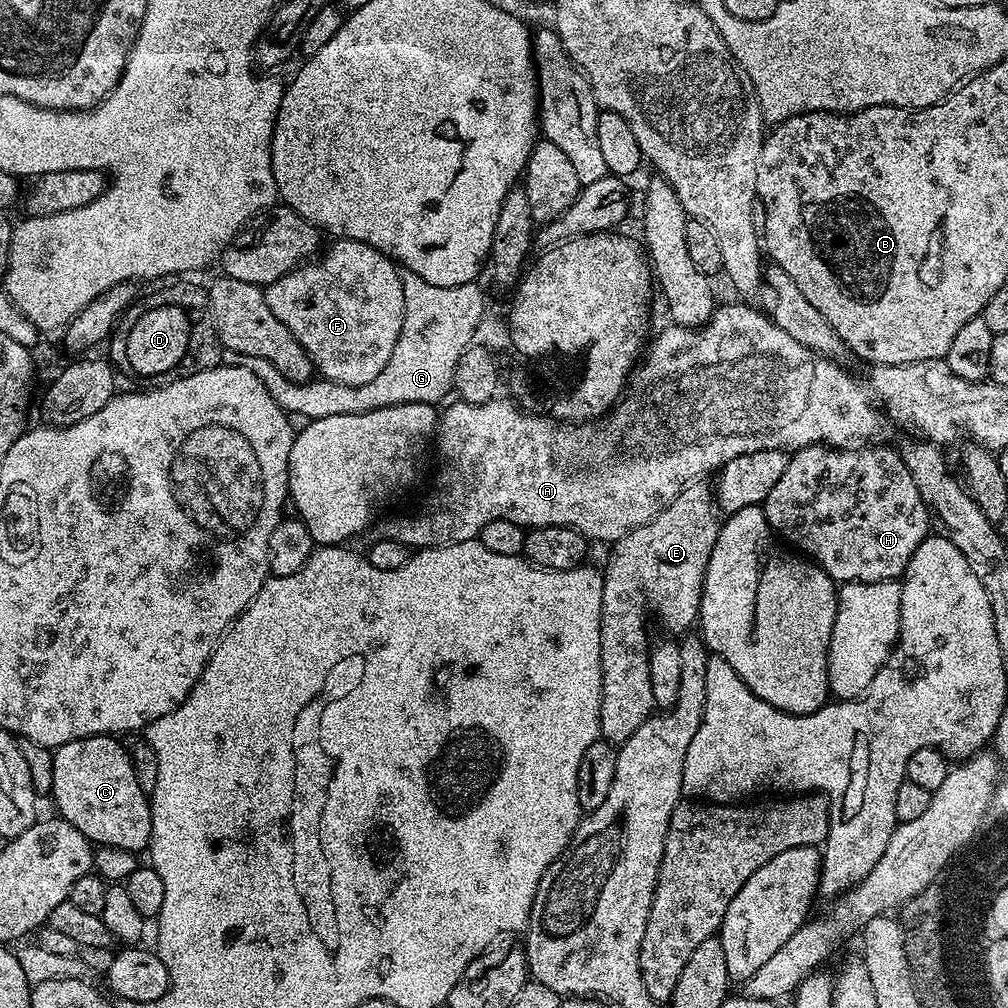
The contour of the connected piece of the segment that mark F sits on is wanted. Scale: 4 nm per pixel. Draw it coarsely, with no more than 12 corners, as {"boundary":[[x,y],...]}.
{"boundary":[[339,238],[267,285],[323,379],[382,374],[401,269]]}

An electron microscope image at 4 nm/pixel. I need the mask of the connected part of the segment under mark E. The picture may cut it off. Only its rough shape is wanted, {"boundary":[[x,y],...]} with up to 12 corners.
{"boundary":[[685,486],[602,564],[600,735],[656,708],[648,615],[697,623],[721,523]]}

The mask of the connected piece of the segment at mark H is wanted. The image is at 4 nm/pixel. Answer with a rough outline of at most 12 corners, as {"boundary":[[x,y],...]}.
{"boundary":[[811,444],[763,502],[837,582],[900,580],[930,535],[895,447]]}

